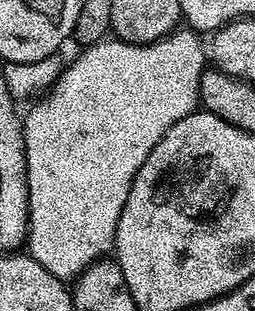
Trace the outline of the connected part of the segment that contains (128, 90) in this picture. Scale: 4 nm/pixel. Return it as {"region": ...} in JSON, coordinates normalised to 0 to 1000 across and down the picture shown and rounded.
{"region":[[[690,93],[667,116],[612,138],[494,138],[482,125],[424,119],[400,138],[365,138],[322,154],[325,164],[294,193],[251,212],[243,241],[227,260],[149,322],[153,331],[122,360],[86,373],[90,450],[98,453],[98,505],[106,508],[106,762],[102,804],[208,891],[251,904],[306,897],[318,875],[357,846],[431,823],[451,801],[451,752],[459,749],[459,711],[475,711],[475,672],[490,672],[490,633],[506,633],[506,608],[522,595],[522,569],[537,569],[537,543],[569,531],[569,505],[600,492],[616,453],[710,389],[710,376],[749,370],[784,341],[780,264],[816,199],[820,177],[804,161],[804,138],[784,116],[749,93]]]}

